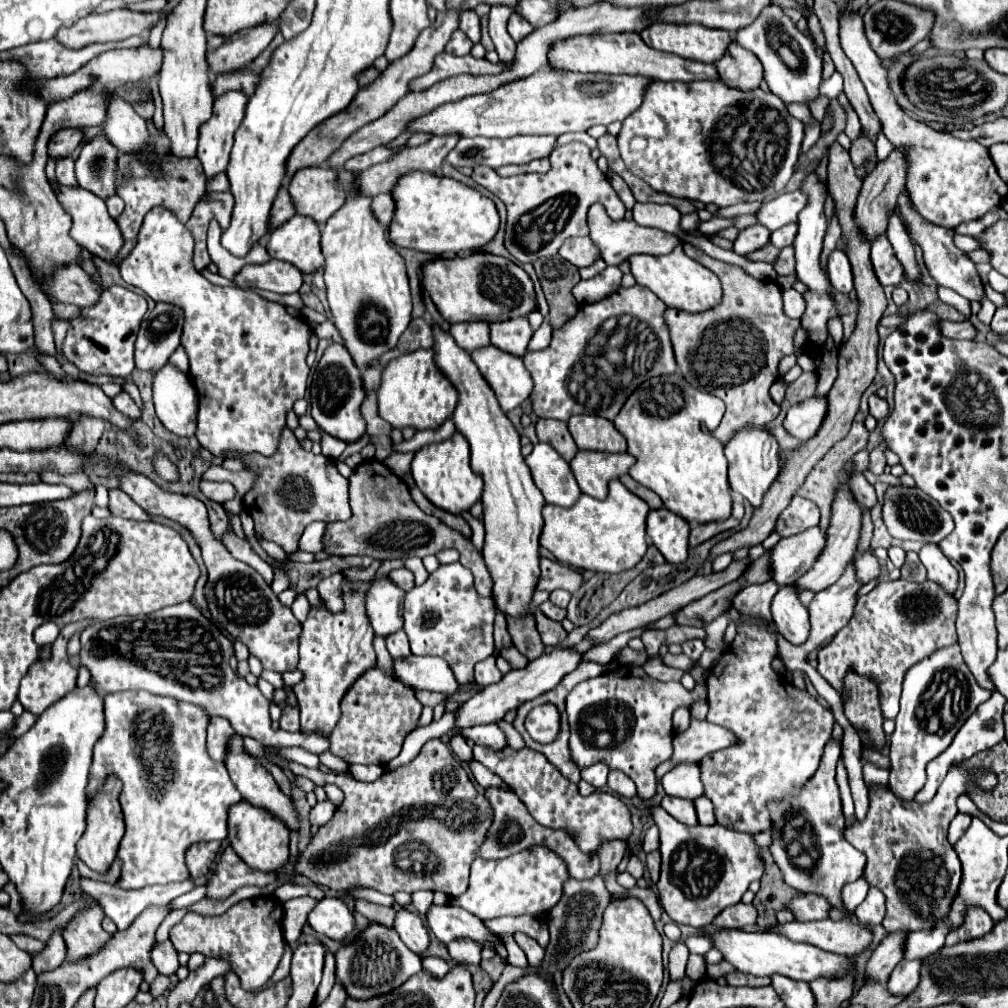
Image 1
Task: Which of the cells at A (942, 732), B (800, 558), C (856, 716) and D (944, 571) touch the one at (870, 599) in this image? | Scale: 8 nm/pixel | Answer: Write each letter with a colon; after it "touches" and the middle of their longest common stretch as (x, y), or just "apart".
A: touches (910, 667)
B: apart
C: touches (871, 681)
D: touches (939, 586)

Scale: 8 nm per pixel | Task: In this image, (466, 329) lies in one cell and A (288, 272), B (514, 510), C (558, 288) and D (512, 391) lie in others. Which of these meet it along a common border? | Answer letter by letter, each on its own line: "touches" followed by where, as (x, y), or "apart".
A: apart
B: touches (457, 343)
C: apart
D: touches (480, 347)

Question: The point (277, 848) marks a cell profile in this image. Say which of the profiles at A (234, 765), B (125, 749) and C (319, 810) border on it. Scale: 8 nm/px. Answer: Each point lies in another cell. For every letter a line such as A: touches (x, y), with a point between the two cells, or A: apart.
A: touches (269, 811)
B: touches (226, 818)
C: apart

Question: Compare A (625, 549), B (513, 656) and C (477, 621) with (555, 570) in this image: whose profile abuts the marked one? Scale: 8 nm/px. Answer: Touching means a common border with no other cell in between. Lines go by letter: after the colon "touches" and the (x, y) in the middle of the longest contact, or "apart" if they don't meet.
A: touches (568, 565)
B: apart
C: apart

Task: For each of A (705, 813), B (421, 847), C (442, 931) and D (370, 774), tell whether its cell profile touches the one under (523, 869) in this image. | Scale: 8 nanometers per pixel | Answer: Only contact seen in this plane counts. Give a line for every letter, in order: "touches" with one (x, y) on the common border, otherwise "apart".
A: apart
B: touches (468, 880)
C: touches (468, 911)
D: apart

